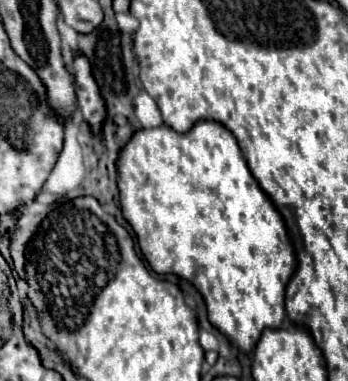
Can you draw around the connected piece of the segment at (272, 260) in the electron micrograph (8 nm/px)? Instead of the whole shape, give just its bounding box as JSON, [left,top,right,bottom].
[118,121,296,351]

